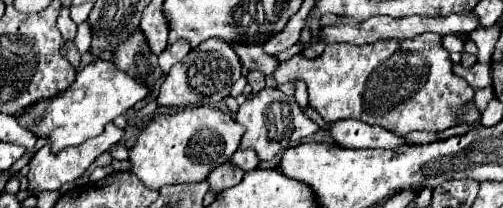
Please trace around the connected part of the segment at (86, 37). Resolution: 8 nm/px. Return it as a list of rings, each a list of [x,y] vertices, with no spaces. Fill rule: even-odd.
[[[84,21],[78,25],[78,33],[74,37],[74,45],[78,47],[80,53],[86,53],[90,49],[90,43],[92,43],[92,29],[90,29],[90,23]]]

